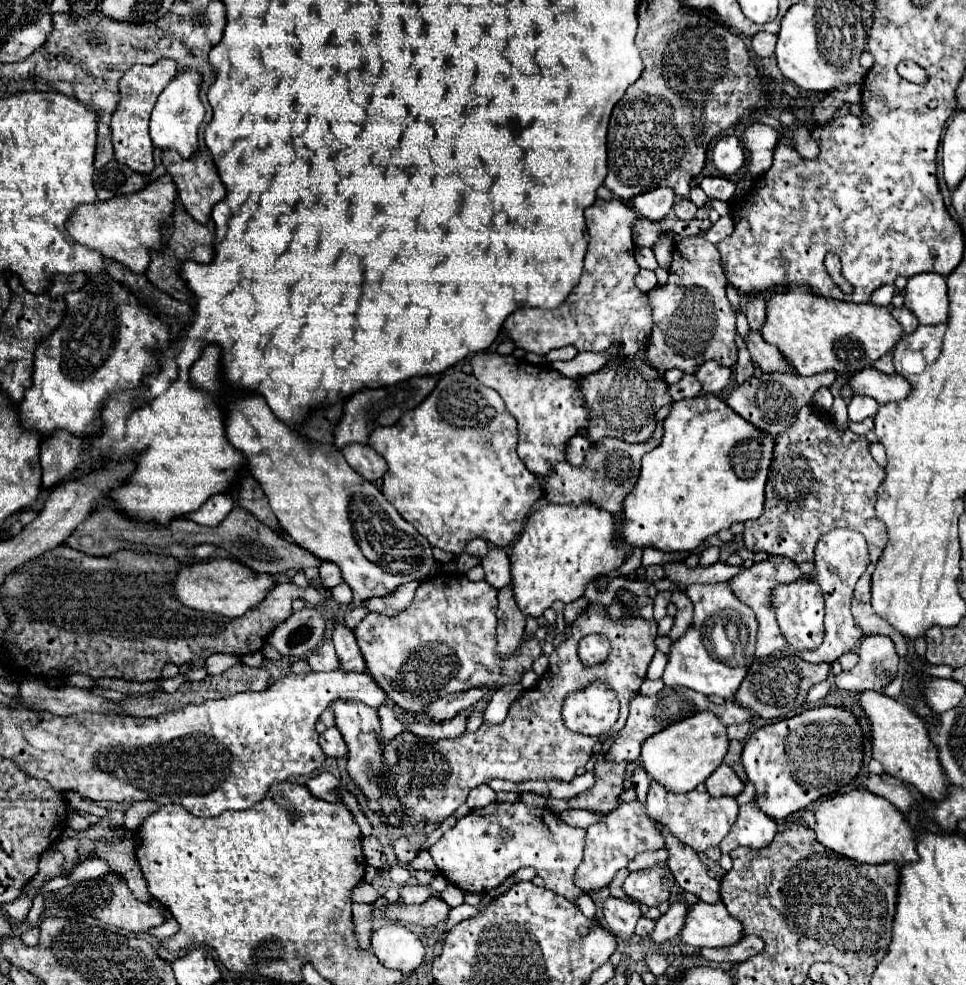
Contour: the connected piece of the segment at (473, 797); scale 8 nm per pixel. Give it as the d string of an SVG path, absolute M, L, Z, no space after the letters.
M480 785L480 787L470 791L466 803L468 803L470 809L480 809L480 807L486 807L488 803L492 803L492 801L496 801L496 793L488 785Z

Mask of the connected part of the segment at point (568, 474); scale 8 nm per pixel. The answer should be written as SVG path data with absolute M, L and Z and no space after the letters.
M670 405L662 407L658 411L658 423L654 435L644 443L626 443L620 439L602 439L598 443L592 443L592 447L586 453L584 465L576 467L570 463L558 463L554 467L554 473L548 477L544 485L544 497L550 503L568 503L568 505L580 505L580 503L594 503L596 507L618 513L622 511L624 497L632 491L638 475L640 475L640 459L644 453L652 451L662 441L662 421L670 413Z

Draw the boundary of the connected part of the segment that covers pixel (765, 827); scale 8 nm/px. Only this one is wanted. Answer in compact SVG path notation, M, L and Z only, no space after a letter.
M756 803L740 805L738 819L732 825L730 833L722 839L720 851L730 853L736 847L762 849L772 843L776 831L778 831L776 821L770 819L766 813L762 813Z

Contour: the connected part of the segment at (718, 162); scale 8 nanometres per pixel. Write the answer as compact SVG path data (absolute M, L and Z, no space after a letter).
M726 135L722 139L718 139L718 143L714 145L712 151L714 157L714 165L722 175L734 175L738 173L744 163L746 163L746 155L744 155L744 145L738 137L734 135Z

